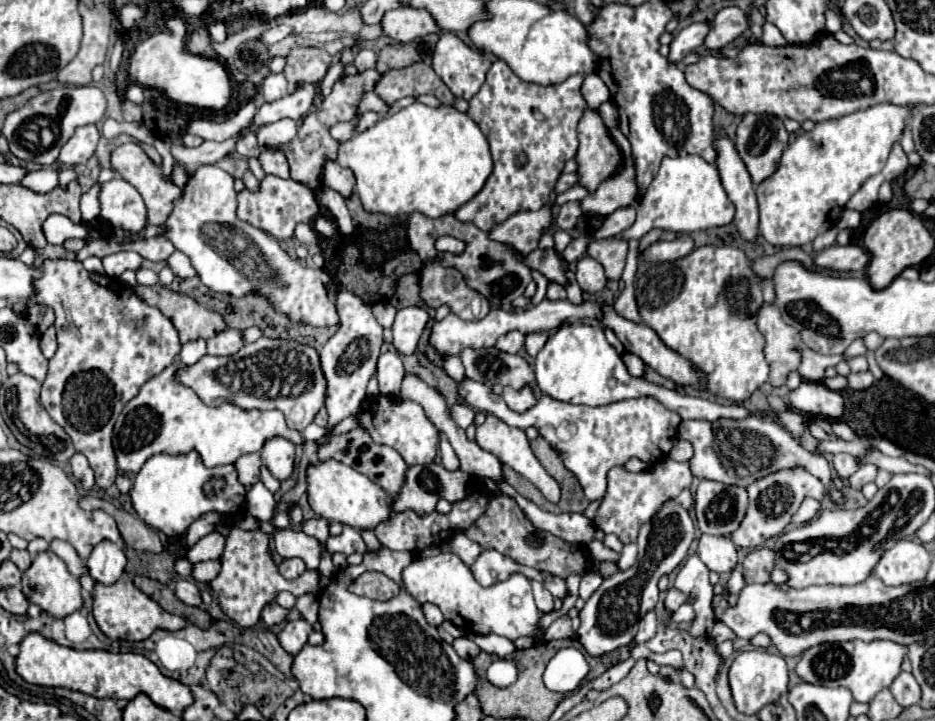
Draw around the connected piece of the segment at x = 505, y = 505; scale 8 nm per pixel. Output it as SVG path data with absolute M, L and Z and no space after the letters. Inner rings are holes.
M493 494L493 496L497 496L497 498L493 498L489 502L487 518L483 514L483 518L479 518L479 522L475 522L465 532L467 538L477 542L481 548L493 548L493 550L513 558L517 564L525 564L525 566L531 566L531 568L541 570L541 572L549 572L549 574L559 576L559 578L567 578L569 574L583 572L587 568L587 556L579 544L569 544L557 536L551 536L549 532L537 530L525 518L523 510L515 504L513 498L501 496L501 494ZM487 522L491 522L491 530L489 530Z

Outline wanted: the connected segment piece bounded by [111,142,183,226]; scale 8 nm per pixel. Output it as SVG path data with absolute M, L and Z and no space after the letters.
M129 142L123 146L117 146L111 152L111 168L131 186L135 186L139 190L139 194L145 200L147 206L147 226L149 224L163 224L167 220L167 214L171 212L171 202L175 198L179 198L179 194L183 192L181 188L175 188L175 184L171 184L165 176L161 166L155 166L153 160L143 152L143 148L137 142Z

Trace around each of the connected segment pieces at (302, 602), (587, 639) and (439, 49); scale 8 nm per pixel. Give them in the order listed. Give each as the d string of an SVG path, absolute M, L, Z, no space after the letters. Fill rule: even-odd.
M315 594L299 596L295 608L301 612L301 616L303 616L307 622L311 622L311 624L317 622L317 608L319 608L319 606L317 606L317 598L315 598Z
M667 502L667 506L663 506L663 510L639 530L637 566L619 570L617 574L605 578L603 584L591 594L591 598L585 600L585 606L579 612L581 626L577 630L577 638L591 656L601 656L633 642L639 620L649 610L653 610L659 600L657 580L663 574L671 574L683 562L693 542L693 534L695 526L689 514L677 502Z
M451 32L441 34L433 52L433 70L455 98L471 100L485 82L489 68L491 60L481 52L469 48Z

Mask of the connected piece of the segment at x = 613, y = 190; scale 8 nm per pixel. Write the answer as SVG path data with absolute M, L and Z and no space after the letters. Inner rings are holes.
M633 156L625 158L625 170L611 180L603 182L593 196L585 196L579 204L585 214L607 216L617 208L631 206L637 200L637 182L635 182L635 162Z

